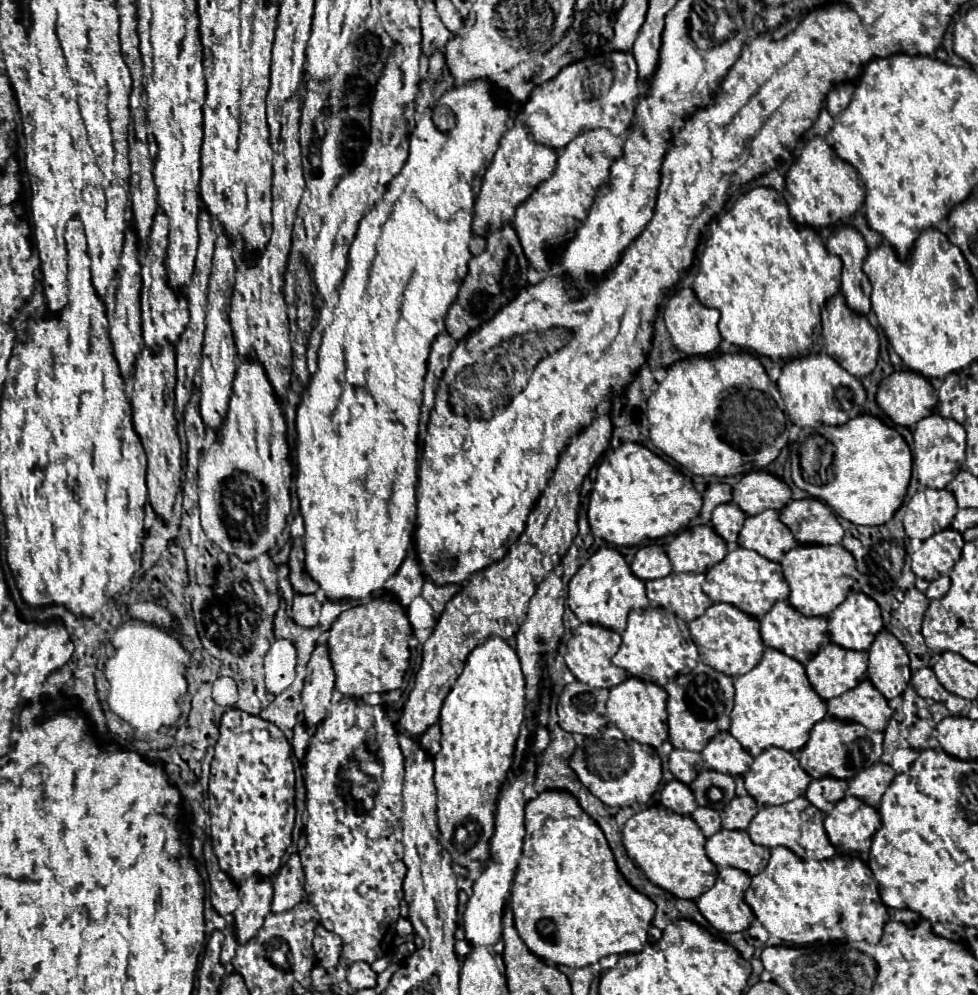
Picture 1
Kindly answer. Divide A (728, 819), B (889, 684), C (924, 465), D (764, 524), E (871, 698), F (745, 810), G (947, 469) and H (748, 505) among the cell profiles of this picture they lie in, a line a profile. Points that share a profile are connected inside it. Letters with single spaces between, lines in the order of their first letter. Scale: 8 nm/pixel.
A F
B
C G
D
E
H

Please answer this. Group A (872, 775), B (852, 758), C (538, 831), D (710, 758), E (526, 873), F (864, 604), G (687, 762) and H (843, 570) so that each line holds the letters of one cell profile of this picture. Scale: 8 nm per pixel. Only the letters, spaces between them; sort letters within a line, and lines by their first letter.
A
B
C E
D
F
G
H

